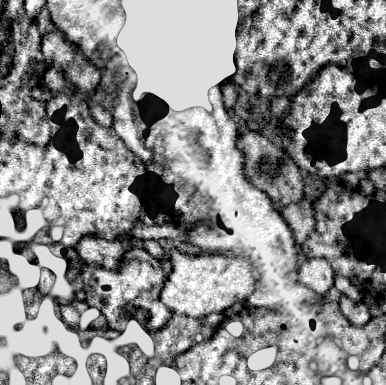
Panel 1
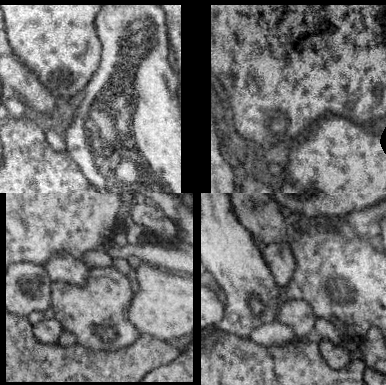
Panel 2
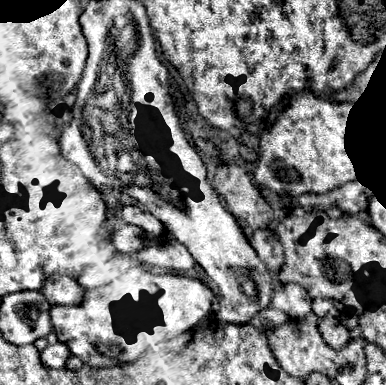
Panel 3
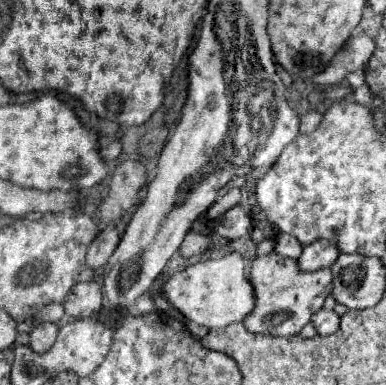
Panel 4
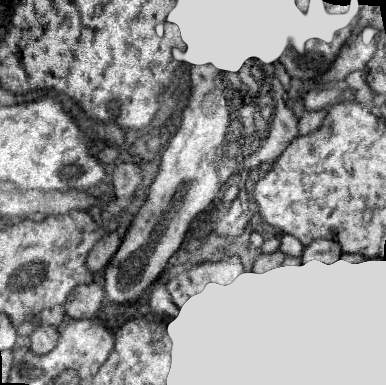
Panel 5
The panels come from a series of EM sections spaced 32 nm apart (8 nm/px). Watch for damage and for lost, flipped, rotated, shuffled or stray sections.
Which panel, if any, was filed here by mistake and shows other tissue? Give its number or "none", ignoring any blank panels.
none

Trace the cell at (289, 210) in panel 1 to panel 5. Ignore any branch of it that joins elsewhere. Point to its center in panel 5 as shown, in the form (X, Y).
(99, 256)

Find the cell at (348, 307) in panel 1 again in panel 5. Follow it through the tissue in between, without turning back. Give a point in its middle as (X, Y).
(43, 341)

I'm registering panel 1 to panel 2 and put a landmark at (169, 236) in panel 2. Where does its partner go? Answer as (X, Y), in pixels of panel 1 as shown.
(198, 215)

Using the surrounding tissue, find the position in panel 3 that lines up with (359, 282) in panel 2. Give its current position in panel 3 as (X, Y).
(351, 257)

